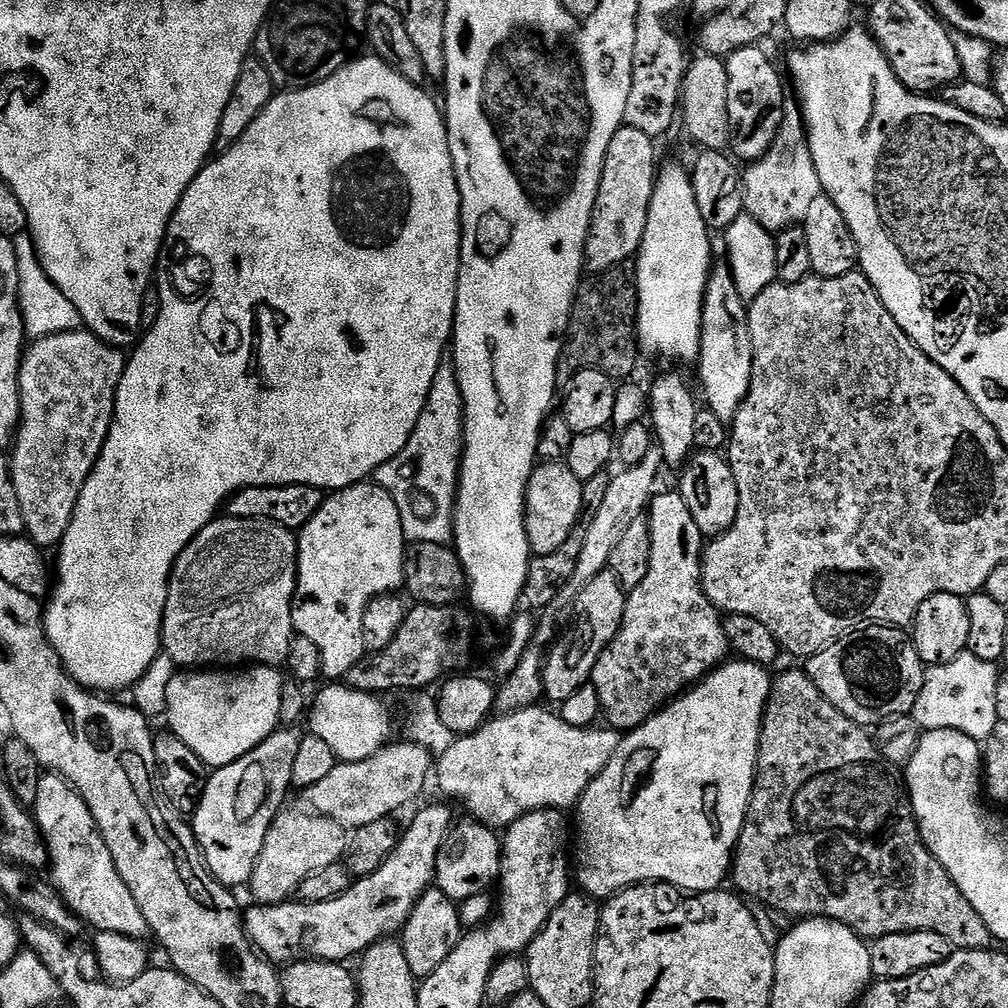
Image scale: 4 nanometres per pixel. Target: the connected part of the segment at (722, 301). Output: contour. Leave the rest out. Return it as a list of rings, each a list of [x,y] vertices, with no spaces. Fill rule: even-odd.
[[[726,266],[713,267],[704,292],[704,309],[700,327],[700,384],[704,387],[707,411],[718,414],[724,424],[731,425],[738,406],[750,390],[752,377],[752,343],[748,333],[748,309],[734,286],[732,271]]]

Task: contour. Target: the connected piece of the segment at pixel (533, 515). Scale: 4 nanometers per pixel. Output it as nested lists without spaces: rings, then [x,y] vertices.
[[[540,462],[533,467],[530,478],[528,479],[528,489],[524,491],[524,525],[526,526],[526,538],[528,539],[529,549],[535,555],[550,554],[570,538],[570,534],[577,531],[581,523],[584,503],[582,502],[583,483],[574,478],[574,474],[568,468],[567,463],[549,464]]]

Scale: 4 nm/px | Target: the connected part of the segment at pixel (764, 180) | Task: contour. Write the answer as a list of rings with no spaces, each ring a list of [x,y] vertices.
[[[785,103],[784,117],[777,128],[773,144],[760,160],[749,163],[743,169],[742,179],[744,212],[754,218],[758,226],[775,234],[803,222],[814,198],[822,195],[822,189],[808,149],[808,133],[804,130],[804,118],[799,103]]]

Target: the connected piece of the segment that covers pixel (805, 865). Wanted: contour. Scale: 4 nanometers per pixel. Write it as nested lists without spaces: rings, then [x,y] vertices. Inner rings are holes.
[[[803,667],[788,668],[785,672],[775,673],[772,689],[768,695],[768,705],[764,707],[764,721],[760,727],[760,745],[756,755],[756,777],[752,783],[752,797],[748,803],[744,829],[740,832],[732,858],[730,880],[731,883],[736,883],[735,891],[741,897],[749,901],[757,900],[758,903],[765,904],[766,907],[773,908],[784,916],[837,920],[853,928],[868,942],[890,934],[933,932],[946,938],[946,942],[951,944],[953,949],[962,952],[983,952],[991,949],[994,937],[990,934],[986,922],[982,922],[974,906],[966,902],[966,898],[958,890],[950,874],[946,874],[944,867],[934,858],[934,854],[930,854],[930,850],[920,839],[920,827],[916,824],[916,815],[912,809],[912,799],[908,796],[905,777],[901,773],[900,776],[896,773],[899,772],[897,765],[890,763],[881,754],[875,739],[864,732],[867,731],[861,725],[846,718],[842,710],[838,710],[821,694],[818,686],[814,686],[814,682]]]

